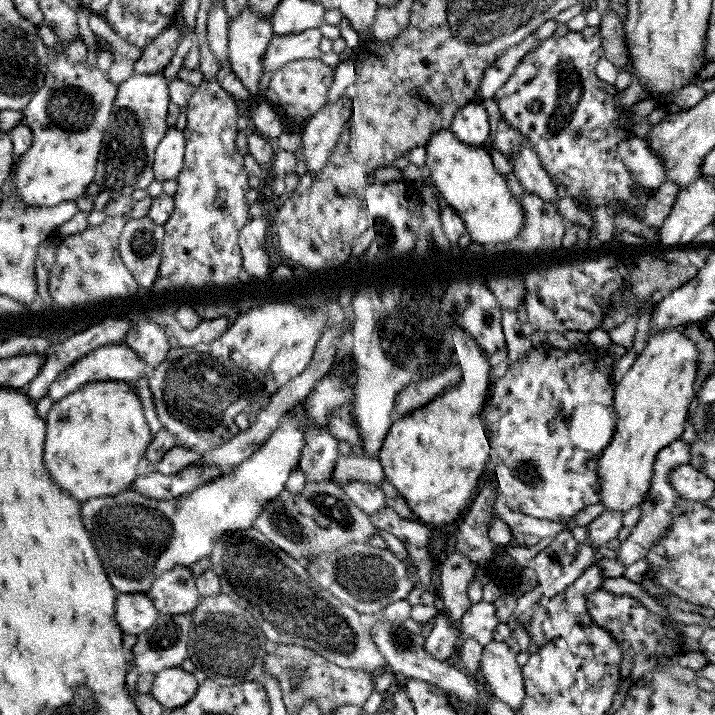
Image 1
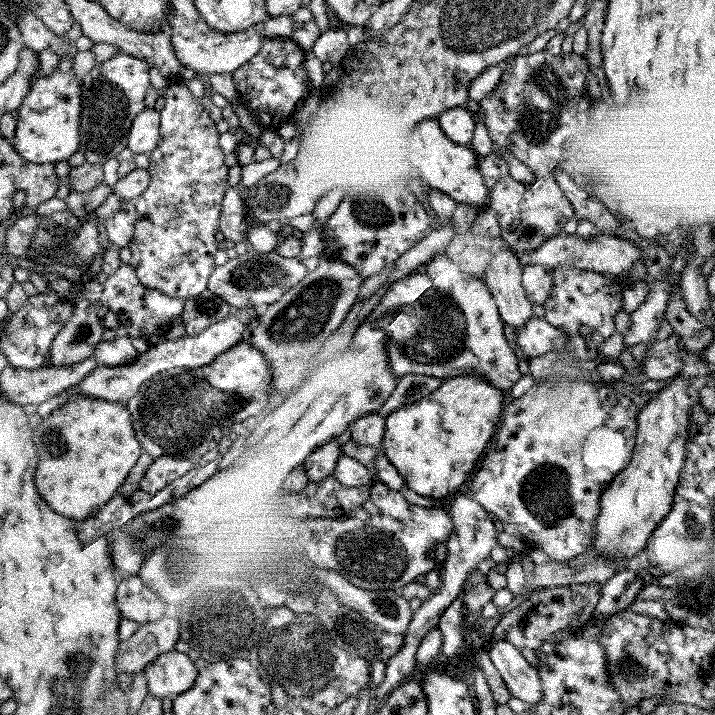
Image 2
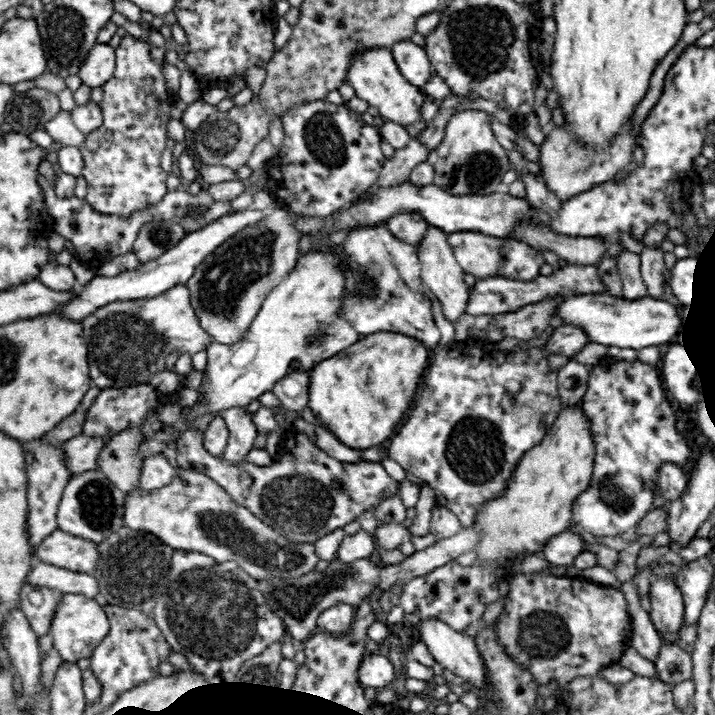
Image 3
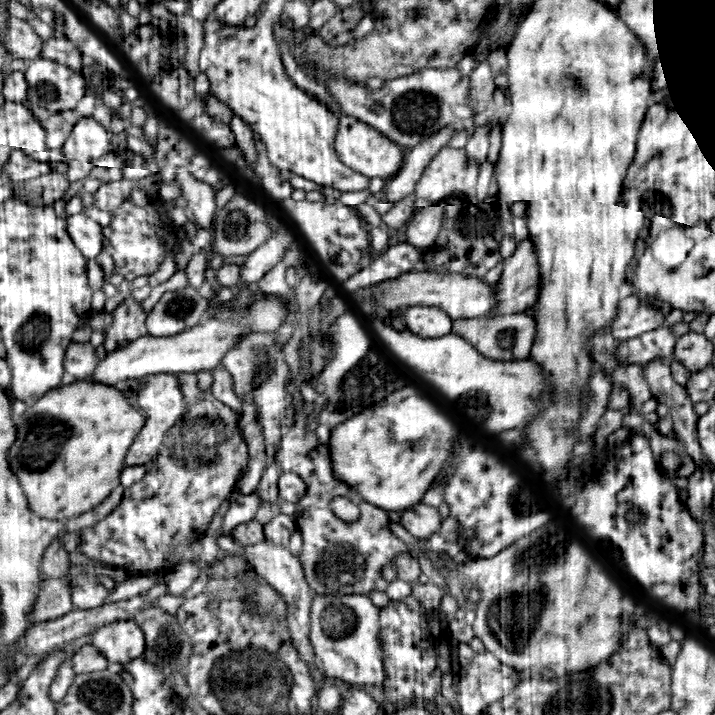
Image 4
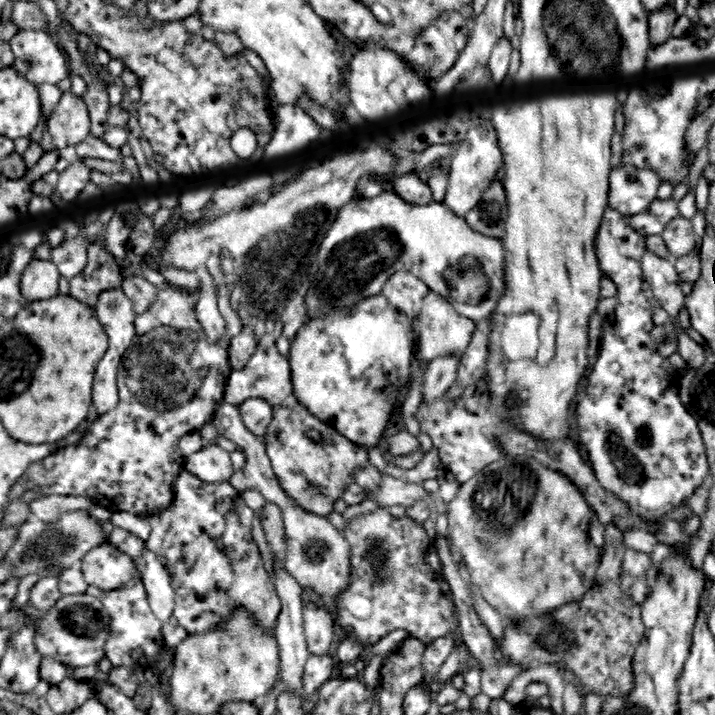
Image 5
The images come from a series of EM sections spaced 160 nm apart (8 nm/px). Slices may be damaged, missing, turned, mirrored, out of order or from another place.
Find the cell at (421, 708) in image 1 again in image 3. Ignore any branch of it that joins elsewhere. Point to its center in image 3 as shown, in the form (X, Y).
(376, 672)

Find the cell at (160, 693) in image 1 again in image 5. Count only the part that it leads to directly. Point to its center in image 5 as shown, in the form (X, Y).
(74, 632)

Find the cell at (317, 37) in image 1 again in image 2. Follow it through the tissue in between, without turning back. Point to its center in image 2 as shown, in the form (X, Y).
(201, 49)

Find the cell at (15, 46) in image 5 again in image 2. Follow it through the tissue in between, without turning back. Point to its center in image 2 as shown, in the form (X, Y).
(115, 92)

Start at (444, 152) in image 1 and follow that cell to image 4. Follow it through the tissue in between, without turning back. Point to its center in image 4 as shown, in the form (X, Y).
(245, 72)

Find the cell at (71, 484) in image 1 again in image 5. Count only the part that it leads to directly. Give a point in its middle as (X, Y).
(41, 373)

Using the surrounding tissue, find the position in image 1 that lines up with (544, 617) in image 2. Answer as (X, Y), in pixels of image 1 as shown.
(538, 633)

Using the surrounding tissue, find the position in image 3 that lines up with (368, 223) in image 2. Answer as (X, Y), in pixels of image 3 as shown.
(325, 160)

